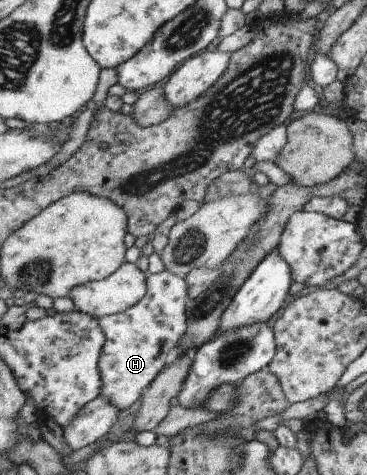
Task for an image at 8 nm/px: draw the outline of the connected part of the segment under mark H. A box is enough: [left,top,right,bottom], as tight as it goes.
[101,269,189,410]

